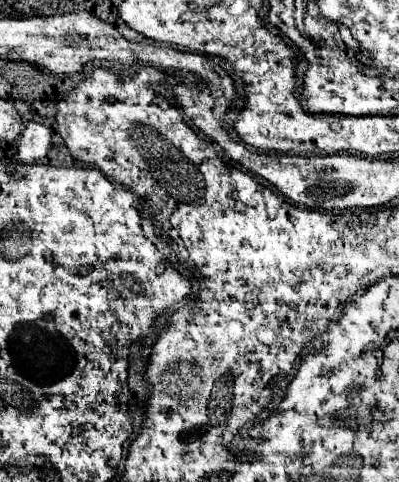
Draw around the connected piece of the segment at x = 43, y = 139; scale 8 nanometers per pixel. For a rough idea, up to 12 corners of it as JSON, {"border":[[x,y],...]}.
{"border":[[27,123],[17,141],[21,163],[37,163],[49,151],[51,129]]}

